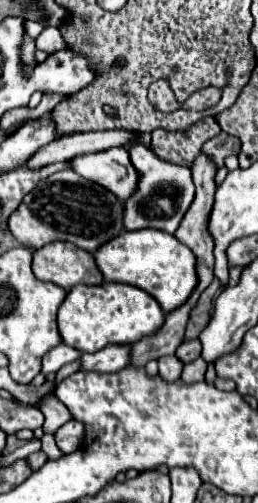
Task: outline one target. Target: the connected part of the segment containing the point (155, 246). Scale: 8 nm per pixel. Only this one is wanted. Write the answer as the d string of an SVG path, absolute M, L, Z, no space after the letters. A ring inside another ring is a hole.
M134 230L122 232L118 238L102 244L94 252L98 270L106 282L124 282L148 292L164 312L170 312L192 294L196 282L194 256L174 236L160 230Z

